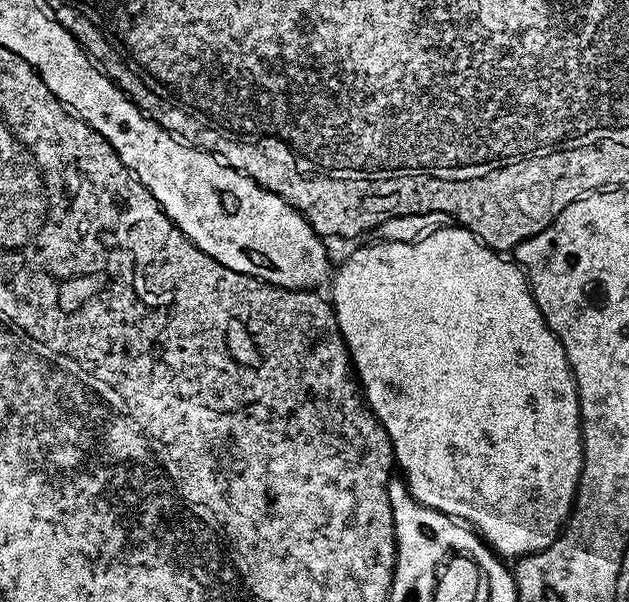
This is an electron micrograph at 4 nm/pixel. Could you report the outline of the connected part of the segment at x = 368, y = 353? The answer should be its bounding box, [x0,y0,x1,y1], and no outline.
[330,212,584,558]

